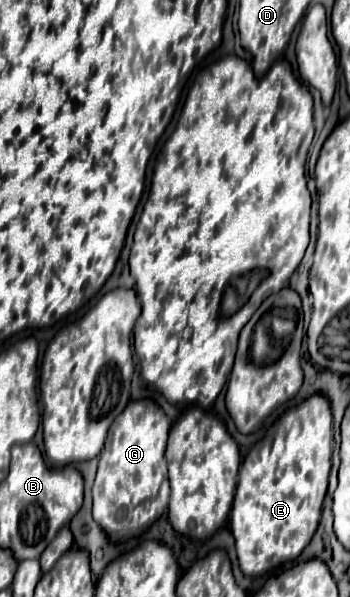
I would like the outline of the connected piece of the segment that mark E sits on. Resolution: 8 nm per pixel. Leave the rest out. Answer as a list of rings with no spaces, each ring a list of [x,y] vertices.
[[[311,395],[307,401],[303,401],[301,405],[287,409],[285,415],[267,431],[265,439],[261,439],[245,457],[241,469],[239,469],[239,485],[236,487],[235,497],[233,500],[233,509],[231,509],[231,533],[235,537],[235,547],[237,557],[239,557],[239,565],[243,575],[247,577],[259,577],[275,567],[279,567],[285,561],[293,561],[301,555],[301,551],[309,545],[313,533],[317,531],[319,519],[321,519],[321,505],[327,493],[327,481],[329,481],[329,471],[331,471],[331,455],[333,455],[333,417],[331,417],[331,407],[325,395]]]

